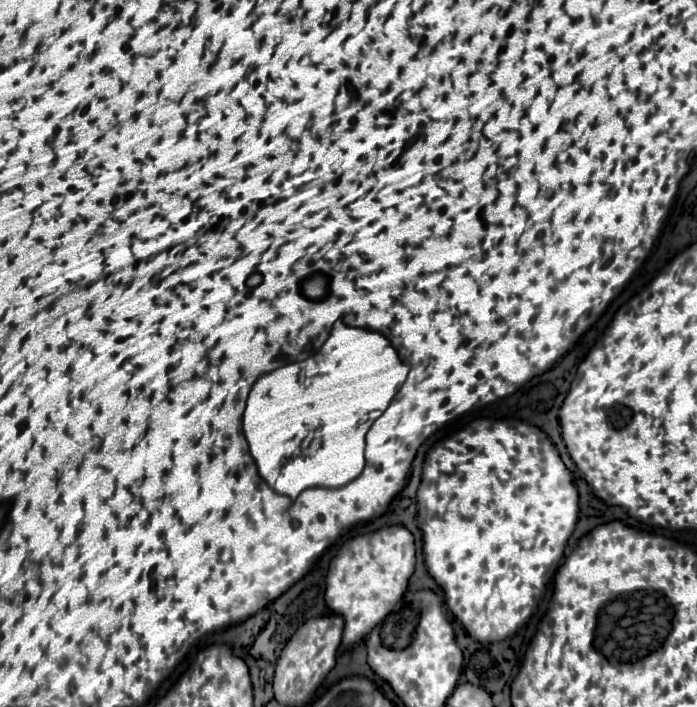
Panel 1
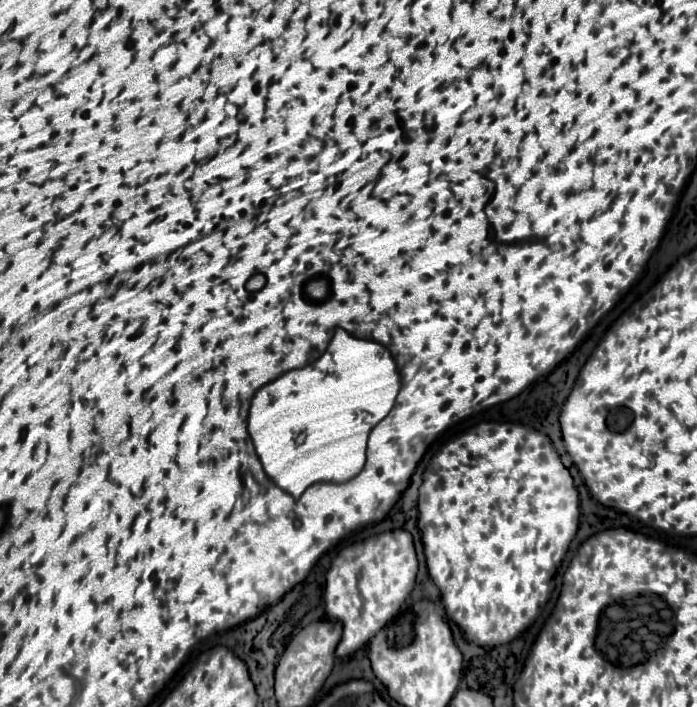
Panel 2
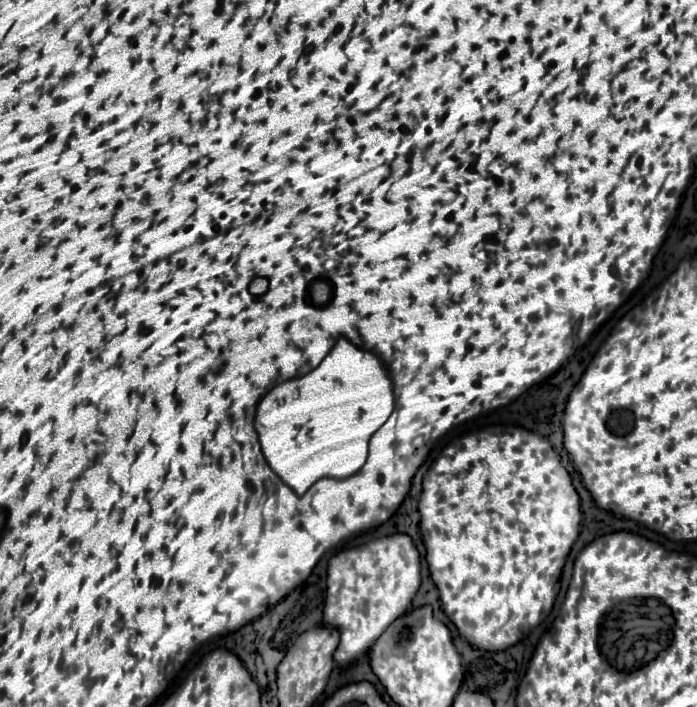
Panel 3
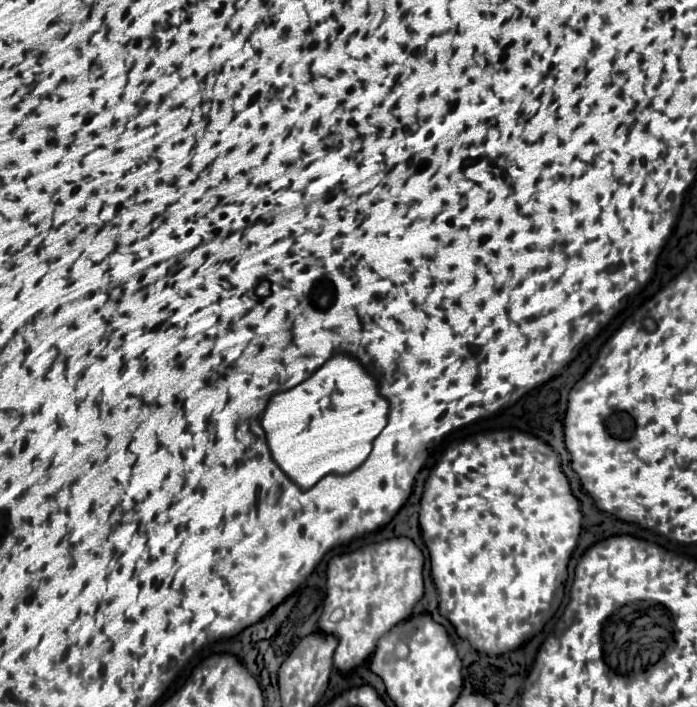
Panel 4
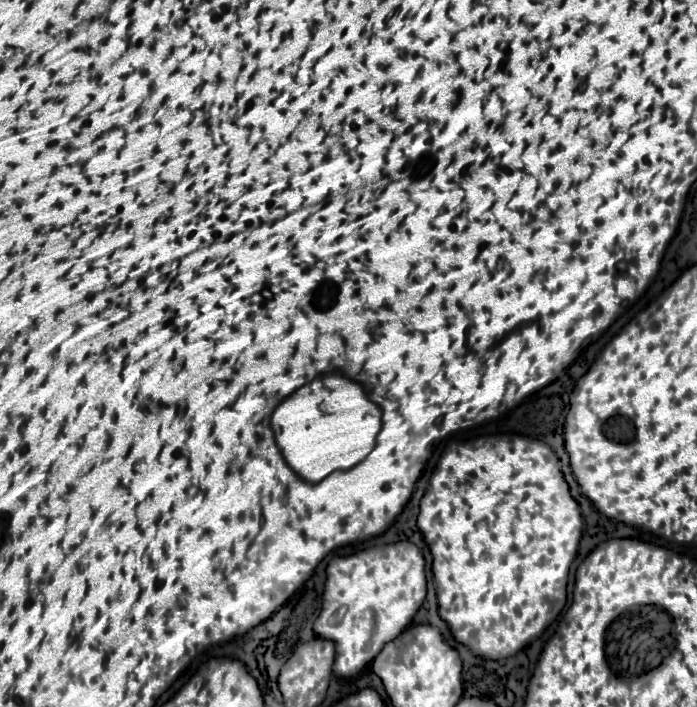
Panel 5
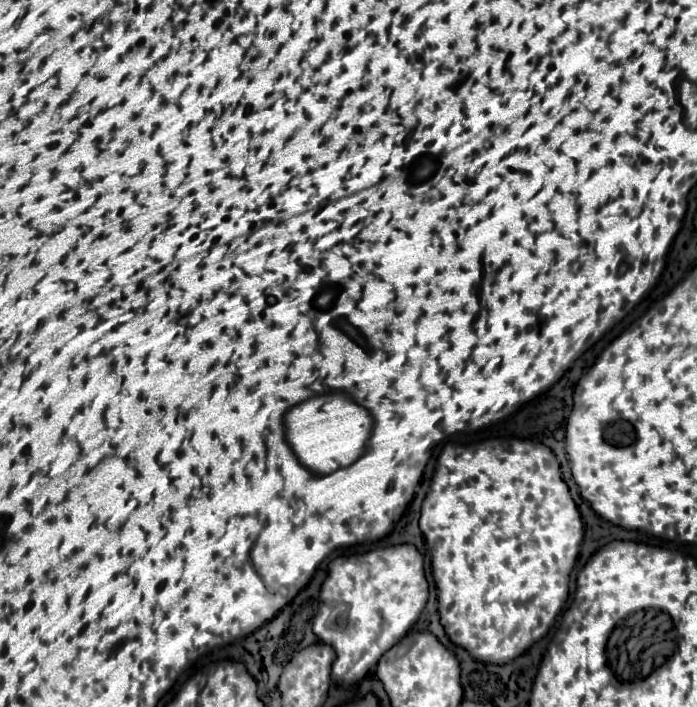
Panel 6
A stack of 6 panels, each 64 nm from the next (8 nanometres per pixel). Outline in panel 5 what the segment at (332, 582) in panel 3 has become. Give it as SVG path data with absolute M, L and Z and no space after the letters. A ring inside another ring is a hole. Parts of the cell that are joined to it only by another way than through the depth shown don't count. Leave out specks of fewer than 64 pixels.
M396 542L386 546L374 546L368 550L362 550L352 556L334 556L328 562L326 568L326 584L322 594L322 612L314 622L314 632L320 638L332 640L336 644L336 660L334 660L334 674L338 678L352 678L360 674L372 660L380 654L384 644L398 638L400 632L404 632L418 608L422 606L426 598L426 576L424 576L424 556L412 542ZM344 610L344 618L336 614Z

